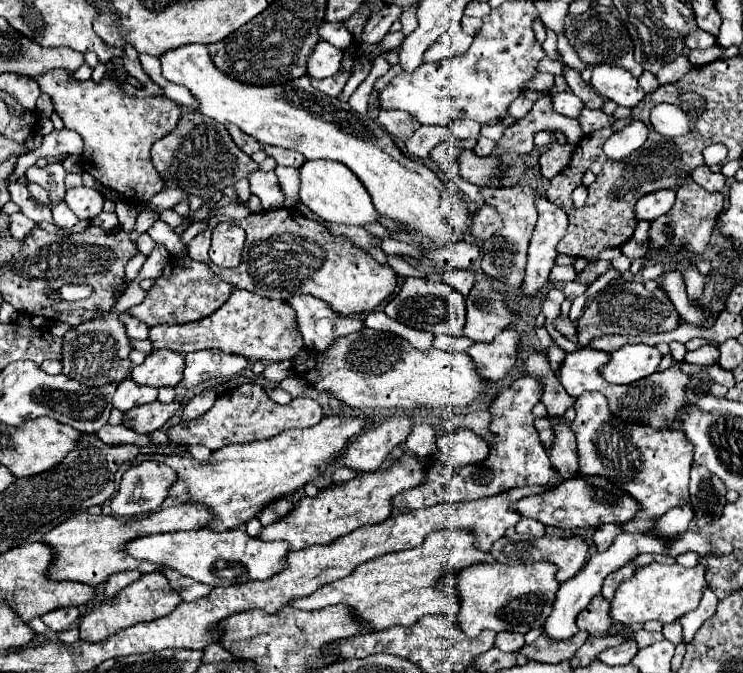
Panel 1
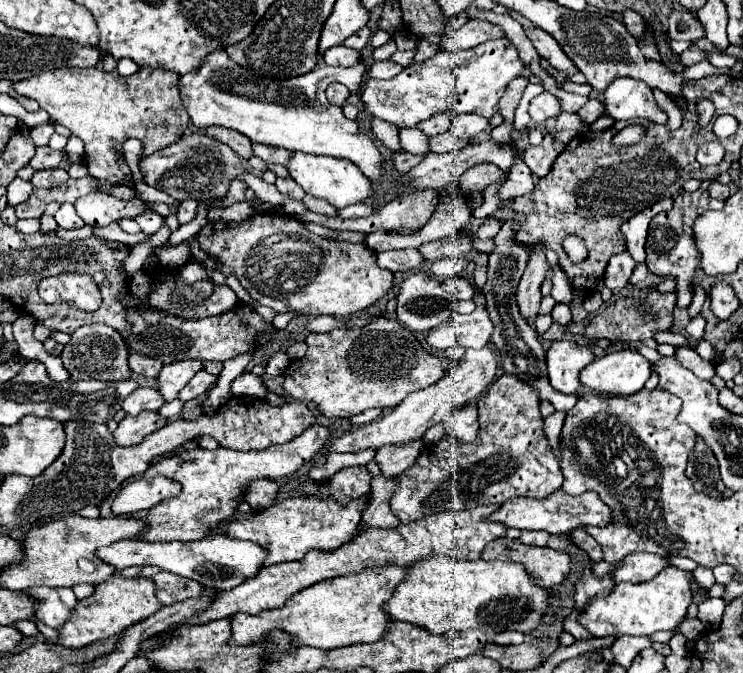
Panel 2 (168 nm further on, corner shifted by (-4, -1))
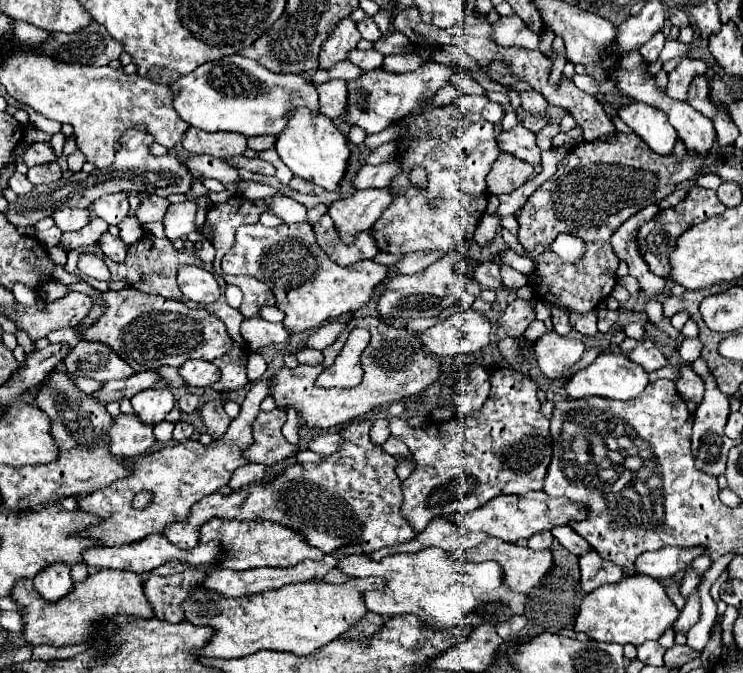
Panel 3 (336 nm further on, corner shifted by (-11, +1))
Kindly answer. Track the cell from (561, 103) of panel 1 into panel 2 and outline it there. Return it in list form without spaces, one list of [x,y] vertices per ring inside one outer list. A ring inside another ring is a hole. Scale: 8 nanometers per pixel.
[[[543,92],[543,94],[535,96],[531,100],[531,106],[529,106],[529,114],[531,114],[533,122],[537,122],[537,124],[543,124],[547,118],[559,116],[561,112],[563,112],[561,110],[561,102],[551,92]]]

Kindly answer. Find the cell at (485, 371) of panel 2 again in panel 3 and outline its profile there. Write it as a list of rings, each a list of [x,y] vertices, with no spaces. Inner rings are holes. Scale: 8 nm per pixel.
[[[326,432],[326,434],[322,434],[322,436],[308,442],[308,450],[316,452],[316,454],[322,454],[322,456],[332,454],[338,446],[342,446],[340,434],[330,434],[330,432]]]

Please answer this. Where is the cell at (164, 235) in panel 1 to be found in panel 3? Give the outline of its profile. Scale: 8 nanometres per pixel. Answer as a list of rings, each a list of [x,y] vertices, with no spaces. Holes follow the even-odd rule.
[[[148,194],[148,198],[136,210],[136,218],[142,224],[150,224],[150,222],[156,222],[156,220],[162,220],[168,206],[170,206],[168,198],[162,198],[162,196],[156,196],[156,194]]]

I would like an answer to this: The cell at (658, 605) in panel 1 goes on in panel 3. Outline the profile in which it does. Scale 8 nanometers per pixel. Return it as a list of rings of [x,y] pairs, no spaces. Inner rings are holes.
[[[636,574],[616,584],[600,586],[598,590],[586,594],[574,624],[574,632],[584,632],[588,638],[598,642],[640,646],[648,640],[658,640],[664,634],[664,630],[676,622],[676,618],[678,610],[666,596],[666,586],[658,584],[650,576]]]

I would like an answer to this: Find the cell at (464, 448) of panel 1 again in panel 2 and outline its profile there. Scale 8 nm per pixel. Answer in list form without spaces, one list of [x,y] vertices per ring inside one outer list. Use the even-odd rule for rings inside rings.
[[[467,404],[465,408],[453,410],[443,422],[445,422],[447,434],[453,434],[463,444],[471,444],[479,436],[479,420],[477,420],[475,404]]]

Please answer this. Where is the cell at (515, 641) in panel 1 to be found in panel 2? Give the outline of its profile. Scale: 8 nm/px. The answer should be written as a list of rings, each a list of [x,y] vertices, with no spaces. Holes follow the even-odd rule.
[[[501,632],[501,634],[493,636],[493,642],[501,644],[501,646],[521,644],[521,642],[525,642],[525,634],[521,634],[521,632]]]

